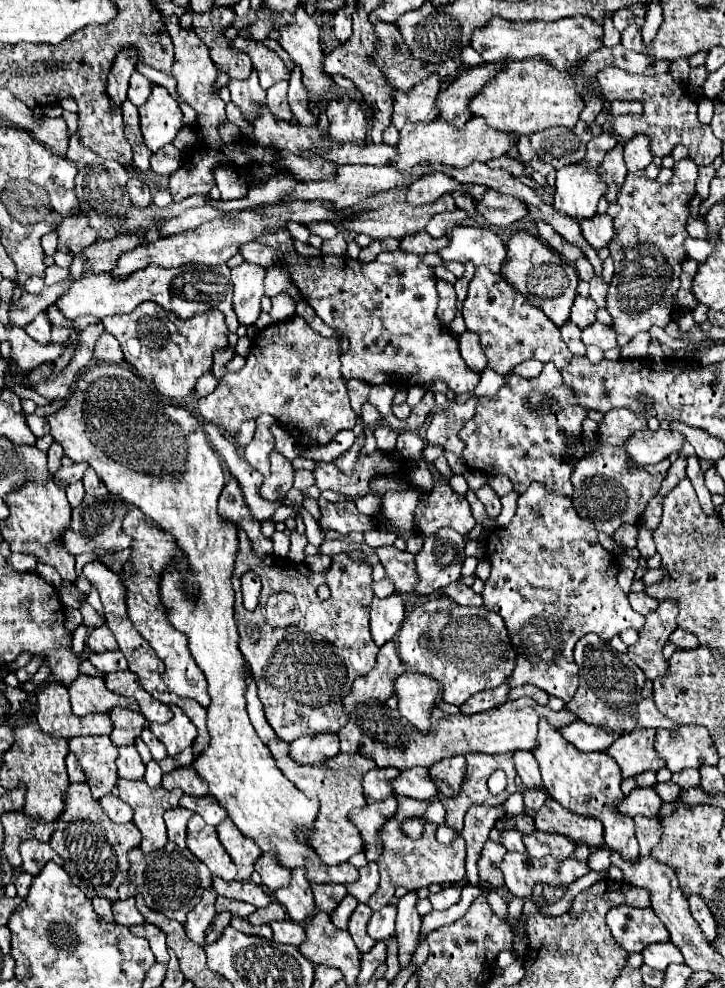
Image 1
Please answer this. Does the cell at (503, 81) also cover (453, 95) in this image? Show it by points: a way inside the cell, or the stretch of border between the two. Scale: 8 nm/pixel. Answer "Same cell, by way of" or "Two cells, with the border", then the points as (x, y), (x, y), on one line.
Two cells, with the border (472, 118), (471, 112), (468, 112), (468, 102), (471, 102), (471, 99), (475, 97), (475, 95), (501, 69), (503, 69), (504, 63)

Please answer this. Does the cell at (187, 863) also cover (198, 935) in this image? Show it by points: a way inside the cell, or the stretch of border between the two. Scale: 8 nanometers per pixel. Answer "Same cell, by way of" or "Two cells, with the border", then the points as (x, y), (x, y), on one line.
Two cells, with the border (184, 924), (187, 913), (192, 911), (196, 904), (199, 904), (204, 890), (211, 886)

